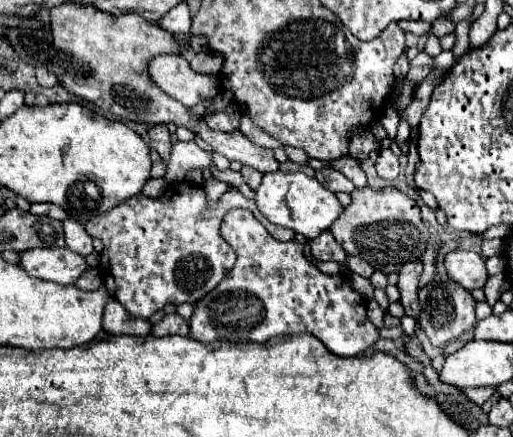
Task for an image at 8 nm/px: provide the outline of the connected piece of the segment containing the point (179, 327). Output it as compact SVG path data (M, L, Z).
M166 315L160 323L152 327L154 337L166 337L166 335L188 335L188 323L180 315Z

